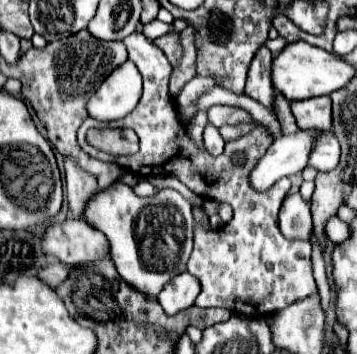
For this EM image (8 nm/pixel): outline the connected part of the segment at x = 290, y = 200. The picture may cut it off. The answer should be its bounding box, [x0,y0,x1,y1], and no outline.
[279,194,313,238]

